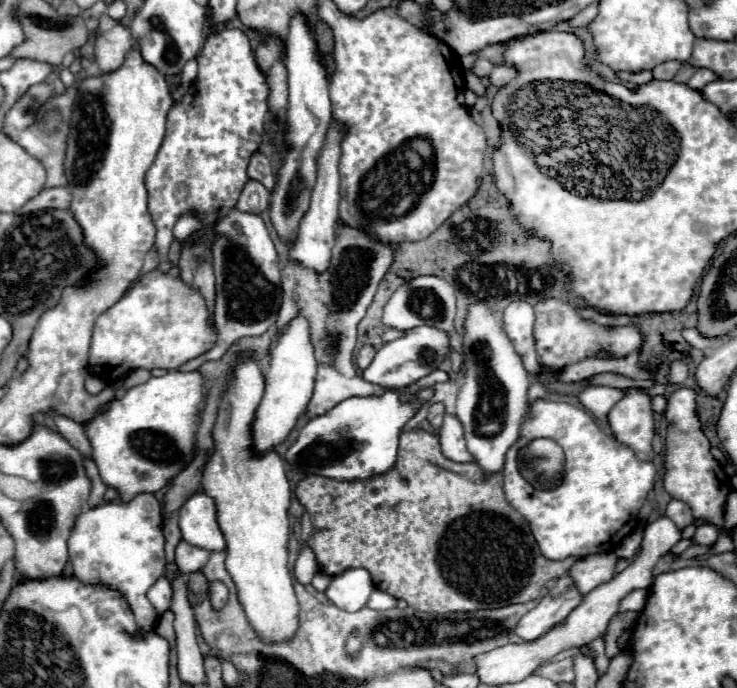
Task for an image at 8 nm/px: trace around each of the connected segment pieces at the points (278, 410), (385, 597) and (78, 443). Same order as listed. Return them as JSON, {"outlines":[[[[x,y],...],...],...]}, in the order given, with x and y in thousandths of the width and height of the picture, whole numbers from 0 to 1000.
{"outlines":[[[[402,459],[388,474],[388,483],[366,506],[366,532],[361,541],[361,570],[347,599],[345,619],[342,619],[345,654],[361,657],[366,651],[374,651],[391,637],[393,625],[402,619],[404,608],[412,602],[415,587],[423,578],[426,547],[429,547],[429,520],[426,520],[426,509],[421,500],[418,468],[410,459]]],[[[507,858],[499,872],[499,884],[505,884],[505,887],[529,887],[535,881],[537,881],[537,869],[518,858]]],[[[73,602],[73,613],[76,613],[76,622],[92,637],[92,642],[98,648],[103,648],[114,663],[122,663],[122,642],[119,642],[119,637],[114,631],[111,616],[106,616],[98,608],[84,605],[84,602]]]]}

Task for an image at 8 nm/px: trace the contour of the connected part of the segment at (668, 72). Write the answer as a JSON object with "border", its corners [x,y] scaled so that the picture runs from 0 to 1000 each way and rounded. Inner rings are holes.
{"border":[[[912,87],[912,90],[898,90],[898,93],[893,93],[893,96],[885,102],[885,108],[887,108],[890,116],[909,116],[909,113],[917,110],[920,99],[923,99],[923,93],[917,93],[915,87]]]}

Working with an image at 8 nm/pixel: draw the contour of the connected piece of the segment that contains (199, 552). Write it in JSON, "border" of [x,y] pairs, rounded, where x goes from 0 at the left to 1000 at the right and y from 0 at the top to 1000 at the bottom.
{"border":[[[250,785],[239,797],[239,820],[250,834],[271,831],[277,826],[277,820],[282,817],[282,808],[285,808],[285,802],[280,802],[277,797],[252,791]]]}

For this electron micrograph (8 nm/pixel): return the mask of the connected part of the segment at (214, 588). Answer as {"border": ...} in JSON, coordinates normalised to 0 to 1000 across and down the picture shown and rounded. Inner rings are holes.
{"border":[[[288,846],[285,849],[285,875],[290,884],[301,884],[307,881],[309,872],[309,855],[304,846]]]}

